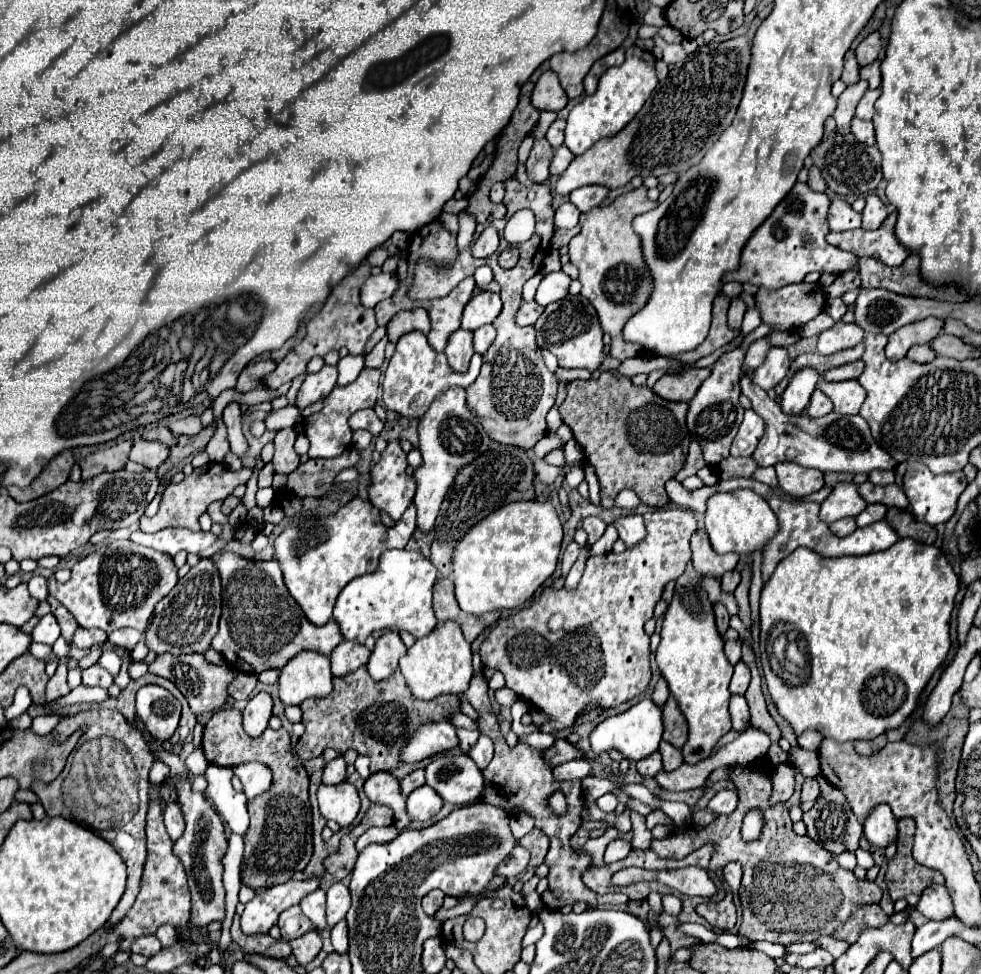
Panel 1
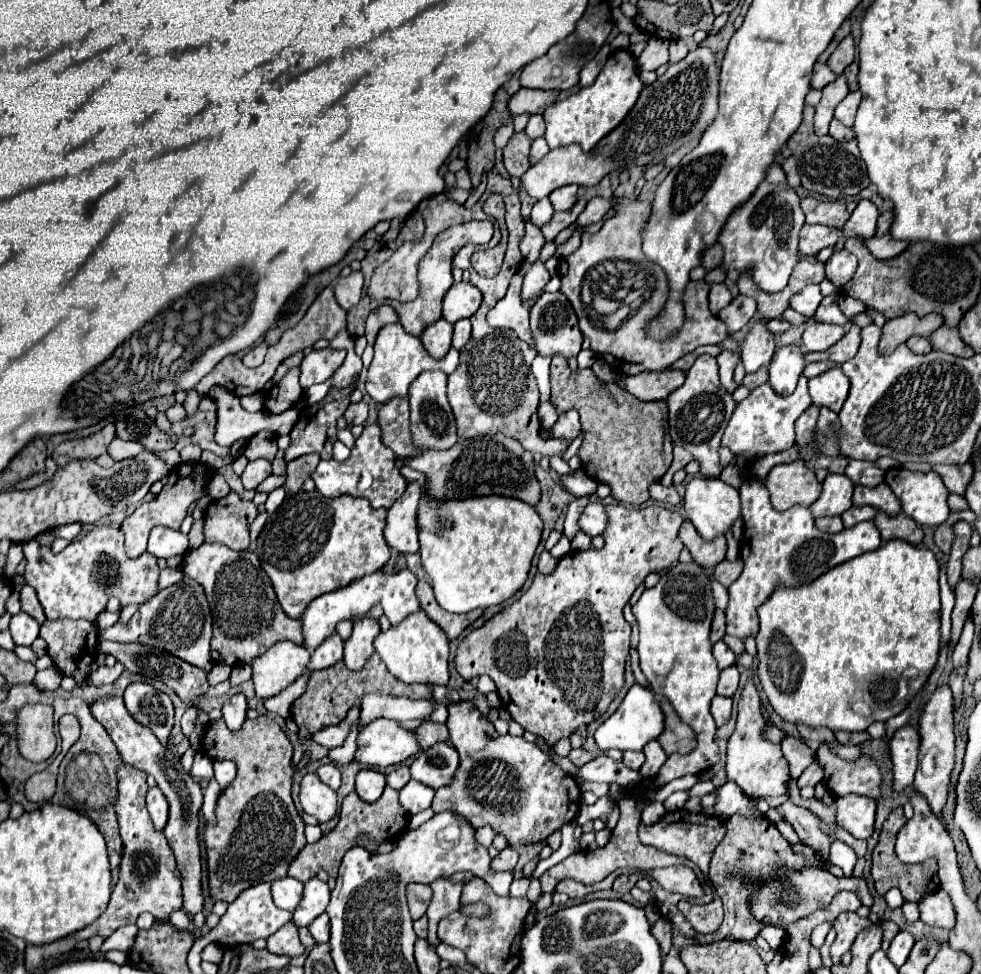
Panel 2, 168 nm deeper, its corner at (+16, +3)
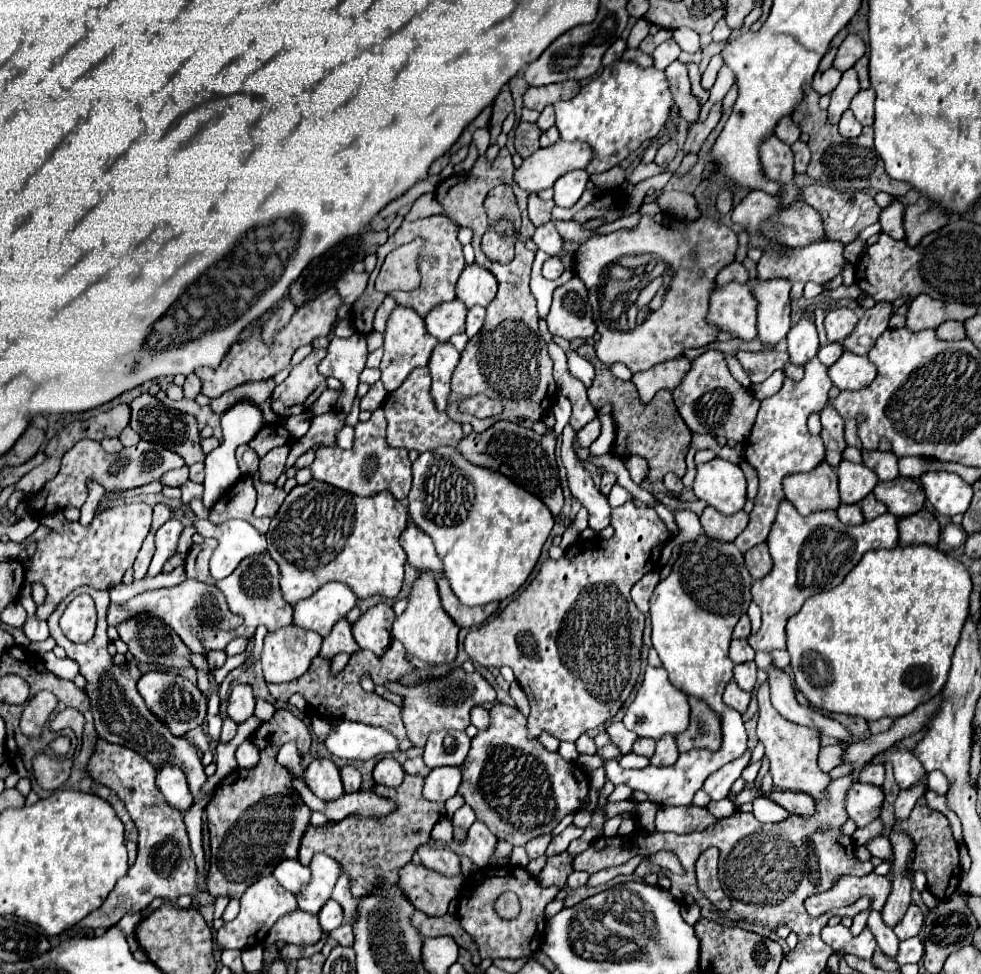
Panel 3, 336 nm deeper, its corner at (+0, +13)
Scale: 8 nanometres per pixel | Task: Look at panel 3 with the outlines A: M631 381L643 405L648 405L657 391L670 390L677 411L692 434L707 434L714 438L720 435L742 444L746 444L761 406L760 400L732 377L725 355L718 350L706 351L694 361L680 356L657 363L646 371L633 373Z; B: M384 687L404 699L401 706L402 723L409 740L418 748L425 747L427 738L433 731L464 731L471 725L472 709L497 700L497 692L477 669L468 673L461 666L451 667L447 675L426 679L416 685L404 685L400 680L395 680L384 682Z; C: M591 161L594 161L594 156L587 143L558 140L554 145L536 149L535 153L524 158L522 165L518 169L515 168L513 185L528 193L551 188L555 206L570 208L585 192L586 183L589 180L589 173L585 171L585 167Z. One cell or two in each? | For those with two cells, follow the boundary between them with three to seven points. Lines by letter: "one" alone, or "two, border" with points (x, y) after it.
A: two, border (691, 361), (690, 368), (672, 391)
B: one
C: two, border (584, 170), (579, 168), (568, 170), (553, 183), (551, 188)

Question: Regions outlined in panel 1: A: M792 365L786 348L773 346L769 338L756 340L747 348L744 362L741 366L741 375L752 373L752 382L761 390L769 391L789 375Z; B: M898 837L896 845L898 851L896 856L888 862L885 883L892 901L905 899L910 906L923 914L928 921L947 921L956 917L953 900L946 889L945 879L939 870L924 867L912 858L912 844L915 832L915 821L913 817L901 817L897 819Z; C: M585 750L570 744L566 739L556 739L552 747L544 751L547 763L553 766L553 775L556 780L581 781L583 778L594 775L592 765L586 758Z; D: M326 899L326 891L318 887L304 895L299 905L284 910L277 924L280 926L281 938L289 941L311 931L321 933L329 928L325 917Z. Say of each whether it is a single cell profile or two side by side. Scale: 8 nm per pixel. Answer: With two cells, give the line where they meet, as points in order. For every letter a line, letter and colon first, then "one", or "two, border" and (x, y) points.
A: two, border (771, 348), (763, 359), (752, 370)
B: two, border (943, 884), (930, 885), (920, 895), (915, 906)
C: two, border (582, 759), (572, 759), (553, 767)
D: two, border (299, 905), (298, 907), (317, 930)

